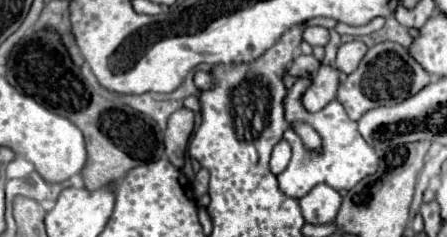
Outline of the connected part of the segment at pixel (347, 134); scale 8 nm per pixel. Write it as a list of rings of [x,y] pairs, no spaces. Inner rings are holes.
[[[299,77],[289,89],[287,89],[287,95],[285,95],[285,101],[283,101],[283,107],[285,107],[285,119],[289,123],[295,123],[295,121],[307,121],[309,125],[313,125],[313,129],[319,133],[321,137],[321,149],[319,151],[313,151],[313,149],[307,149],[303,145],[303,141],[299,139],[299,135],[295,131],[285,131],[283,133],[283,139],[291,145],[293,149],[293,155],[291,155],[291,161],[287,165],[287,169],[283,173],[277,175],[279,179],[279,189],[293,197],[293,199],[301,199],[305,197],[315,185],[319,183],[325,183],[329,187],[333,187],[335,191],[349,191],[353,189],[361,179],[365,179],[367,175],[373,175],[379,167],[379,155],[375,153],[375,149],[361,137],[361,133],[357,131],[357,121],[351,121],[349,115],[345,113],[343,105],[333,99],[331,103],[325,105],[325,109],[321,109],[319,113],[309,113],[303,103],[301,103],[301,97],[303,93],[311,87],[311,79],[309,77]]]

